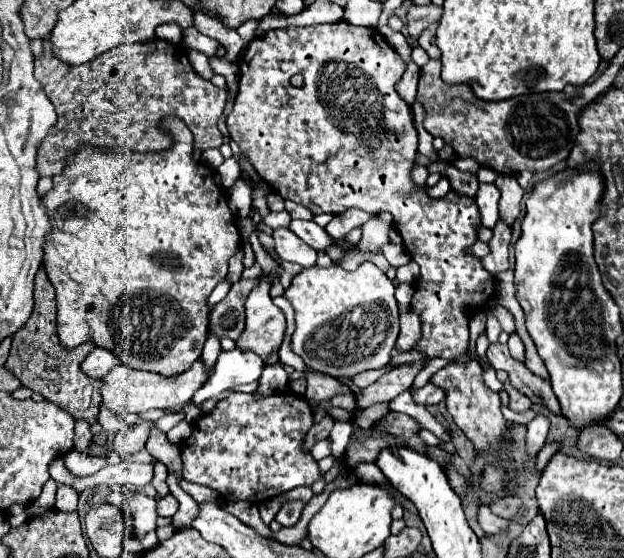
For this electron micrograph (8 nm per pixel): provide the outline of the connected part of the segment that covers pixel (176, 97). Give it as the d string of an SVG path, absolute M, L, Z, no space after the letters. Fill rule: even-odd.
M49 38L43 40L43 54L35 60L35 78L45 86L45 94L55 104L57 122L37 148L37 174L55 176L65 166L65 156L77 144L121 146L141 152L141 118L143 152L169 148L169 138L159 132L157 124L165 114L185 120L195 138L195 148L219 148L223 134L217 128L227 92L203 80L189 64L181 44L151 40L143 44L123 44L97 56L87 64L65 64L51 52Z

